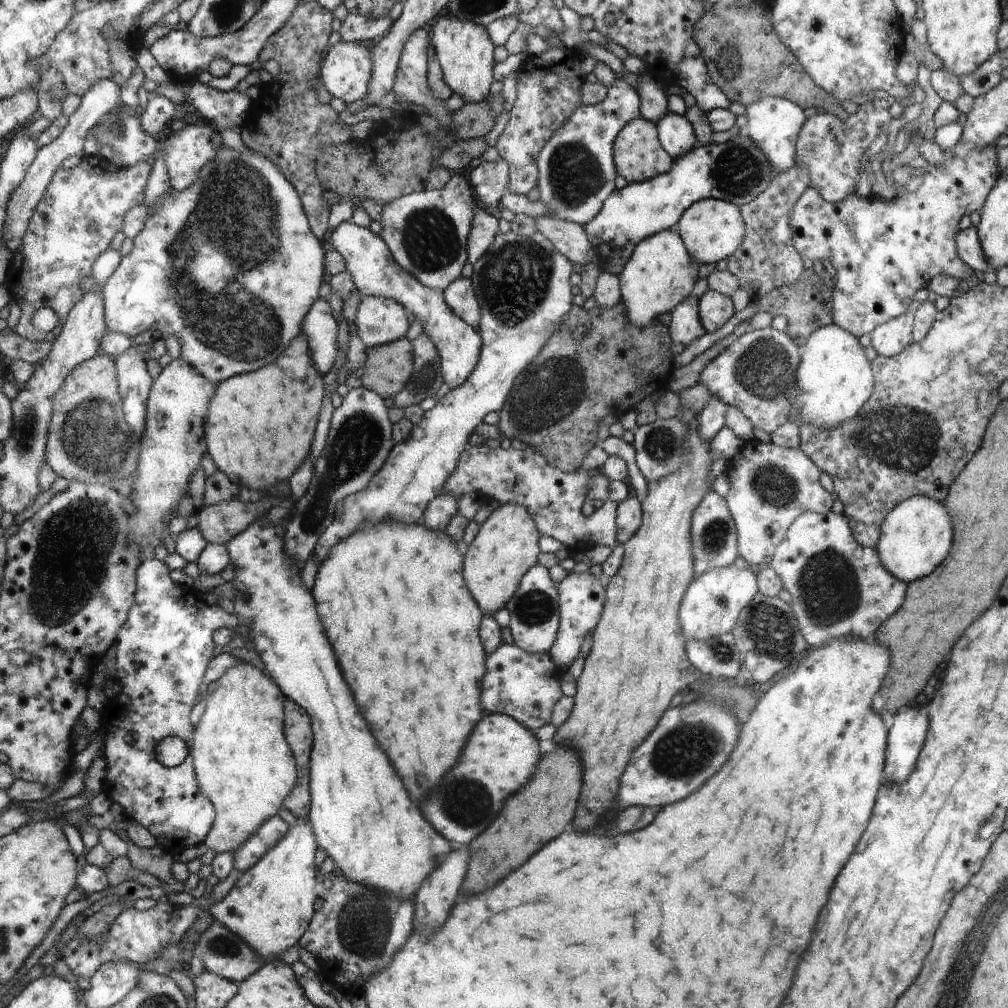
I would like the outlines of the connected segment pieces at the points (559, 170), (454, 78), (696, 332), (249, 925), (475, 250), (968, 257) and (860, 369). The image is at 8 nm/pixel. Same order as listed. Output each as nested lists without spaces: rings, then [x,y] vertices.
[[[623,78],[614,79],[601,102],[580,105],[537,158],[539,177],[536,186],[540,202],[548,205],[546,216],[584,226],[602,210],[604,201],[616,189],[628,185],[626,179],[618,175],[614,164],[614,140],[628,122],[641,116],[642,98]]]
[[[440,14],[428,27],[431,47],[446,84],[453,93],[459,95],[466,104],[482,104],[488,96],[490,86],[494,84],[492,70],[494,70],[494,41],[485,26],[476,22],[460,22],[454,16]]]
[[[688,296],[674,311],[671,312],[670,333],[676,344],[690,345],[694,340],[702,337],[706,329],[699,316],[699,299]]]
[[[296,818],[294,826],[288,827],[283,839],[254,867],[243,872],[223,900],[208,908],[209,917],[216,918],[238,933],[242,942],[266,962],[296,947],[296,942],[302,934],[306,934],[306,928],[315,916],[312,902],[316,900],[314,886],[318,845],[311,821]]]
[[[482,207],[480,212],[475,214],[475,226],[471,232],[470,240],[470,261],[473,265],[484,251],[492,244],[496,234],[499,233],[497,211]]]
[[[971,225],[969,228],[960,230],[960,234],[956,234],[956,254],[972,271],[978,270],[983,273],[990,271],[990,264],[982,254],[976,226]]]
[[[833,322],[812,334],[807,343],[799,347],[799,352],[802,362],[798,370],[796,410],[802,420],[806,424],[830,430],[843,427],[855,419],[875,392],[874,370],[870,370],[870,362],[858,337]]]

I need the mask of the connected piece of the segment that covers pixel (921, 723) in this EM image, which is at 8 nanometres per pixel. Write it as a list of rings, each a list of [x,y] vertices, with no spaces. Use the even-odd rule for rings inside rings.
[[[918,707],[906,708],[904,712],[896,716],[894,724],[888,725],[888,756],[886,756],[886,766],[884,766],[884,778],[890,782],[904,782],[912,774],[918,762],[918,756],[920,756],[920,750],[928,732],[928,714],[924,708],[918,708],[918,710],[916,708]]]

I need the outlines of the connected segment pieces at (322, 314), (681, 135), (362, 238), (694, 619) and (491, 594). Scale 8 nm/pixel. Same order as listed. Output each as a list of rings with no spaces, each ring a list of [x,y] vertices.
[[[316,300],[303,326],[310,341],[311,356],[324,376],[332,370],[338,353],[338,324],[326,300]]]
[[[666,113],[658,122],[659,140],[673,158],[682,158],[686,152],[699,146],[691,121],[685,116]]]
[[[350,220],[341,222],[336,230],[328,233],[326,239],[330,247],[343,256],[345,270],[352,276],[354,286],[361,296],[386,296],[399,301],[421,323],[423,331],[428,334],[428,338],[434,342],[440,353],[443,382],[446,382],[450,389],[466,383],[479,364],[483,350],[482,334],[454,312],[436,290],[424,287],[410,271],[400,268],[381,235],[372,233],[369,228],[362,228]]]
[[[734,564],[731,567],[712,568],[695,577],[687,591],[688,596],[684,596],[684,608],[680,608],[680,620],[684,620],[686,640],[708,640],[731,633],[743,608],[757,595],[756,575],[746,568],[740,570]]]
[[[520,504],[499,505],[479,526],[474,540],[467,546],[467,551],[463,554],[463,577],[467,581],[468,588],[471,589],[471,595],[475,597],[484,614],[494,616],[496,610],[505,608],[506,602],[514,596],[526,571],[537,563],[538,555],[541,553],[538,538],[540,538],[540,532],[536,528],[534,517],[527,508]]]

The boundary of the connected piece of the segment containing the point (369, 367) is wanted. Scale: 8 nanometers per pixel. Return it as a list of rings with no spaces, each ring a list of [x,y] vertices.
[[[407,337],[394,343],[365,350],[366,362],[362,387],[376,392],[383,399],[393,398],[406,386],[412,372],[412,344]]]

